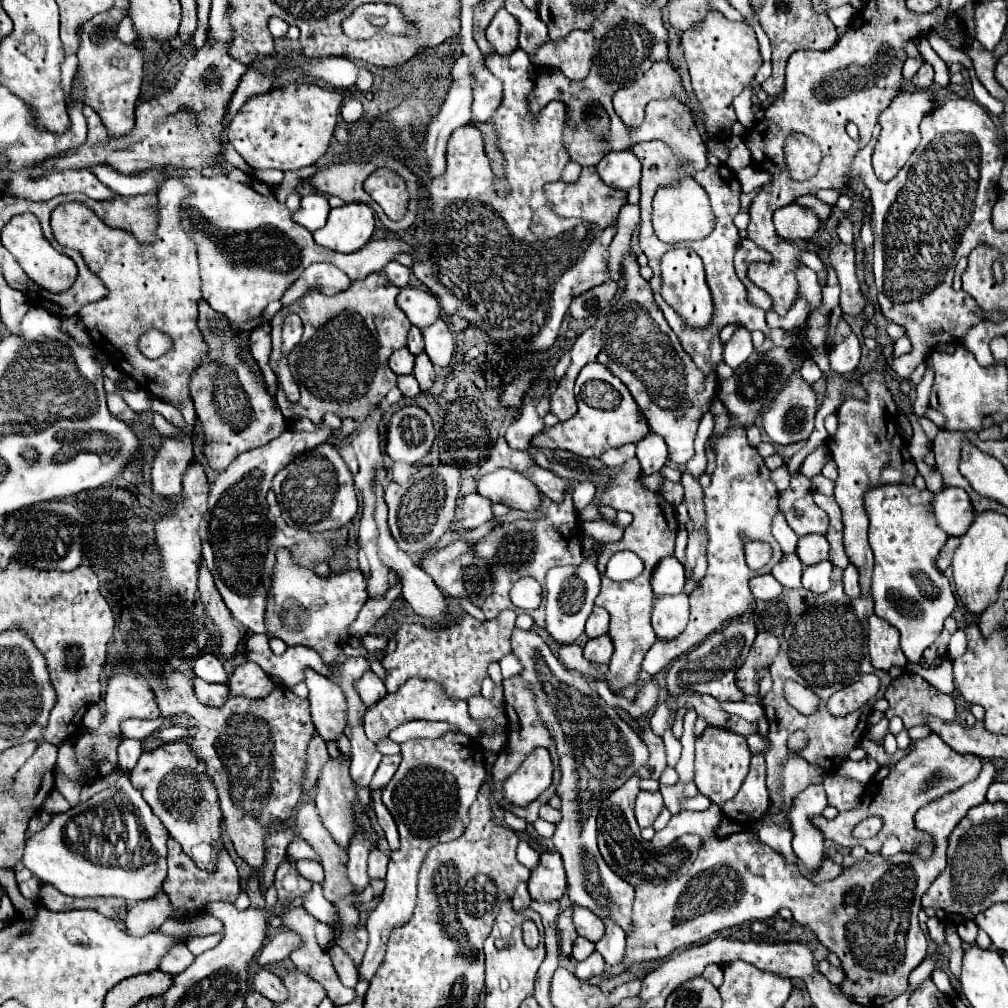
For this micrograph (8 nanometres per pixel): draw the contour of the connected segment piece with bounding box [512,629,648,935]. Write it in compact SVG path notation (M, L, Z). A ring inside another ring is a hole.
M514 629L512 653L522 661L522 679L530 683L536 695L536 707L546 727L554 735L562 781L558 785L558 797L562 799L562 821L556 827L552 843L562 855L568 897L572 905L580 905L598 913L600 919L612 917L624 933L632 933L632 901L634 887L622 881L602 859L596 845L596 813L608 793L624 785L628 777L636 775L640 767L648 763L648 747L632 727L620 719L614 707L610 707L588 679L580 673L568 673L564 665L554 657L550 647L538 633ZM540 665L550 669L548 675L540 673Z

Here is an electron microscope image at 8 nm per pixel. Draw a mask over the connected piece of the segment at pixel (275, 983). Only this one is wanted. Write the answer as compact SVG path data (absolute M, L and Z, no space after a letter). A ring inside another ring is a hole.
M266 969L256 971L256 975L252 979L252 985L258 993L262 993L264 997L268 997L274 1003L282 1003L282 1001L288 999L288 989L284 989L282 979L278 975L266 971Z

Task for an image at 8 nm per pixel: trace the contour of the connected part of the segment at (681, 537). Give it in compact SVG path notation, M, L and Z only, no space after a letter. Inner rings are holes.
M680 525L678 535L676 535L676 553L674 553L680 559L680 563L682 563L682 559L686 559L686 539L688 539L686 529Z

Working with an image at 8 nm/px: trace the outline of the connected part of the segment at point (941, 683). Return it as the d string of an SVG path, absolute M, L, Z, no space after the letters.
M946 659L942 665L938 667L923 667L920 663L909 662L905 670L909 673L920 675L926 679L932 687L936 687L940 693L954 693L954 681L952 681L952 663Z

